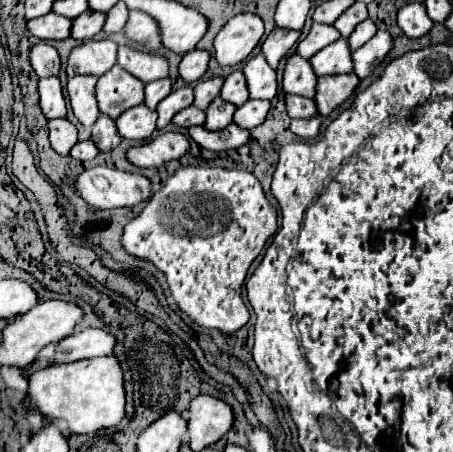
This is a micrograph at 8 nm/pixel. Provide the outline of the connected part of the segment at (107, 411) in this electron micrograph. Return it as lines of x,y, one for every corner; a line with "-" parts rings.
117,356
103,358
85,358
83,362
67,362
63,366
49,366
35,372
29,378
29,404
51,420
67,420
69,430
75,434
91,434
101,428
117,426
125,418
125,380
123,368

